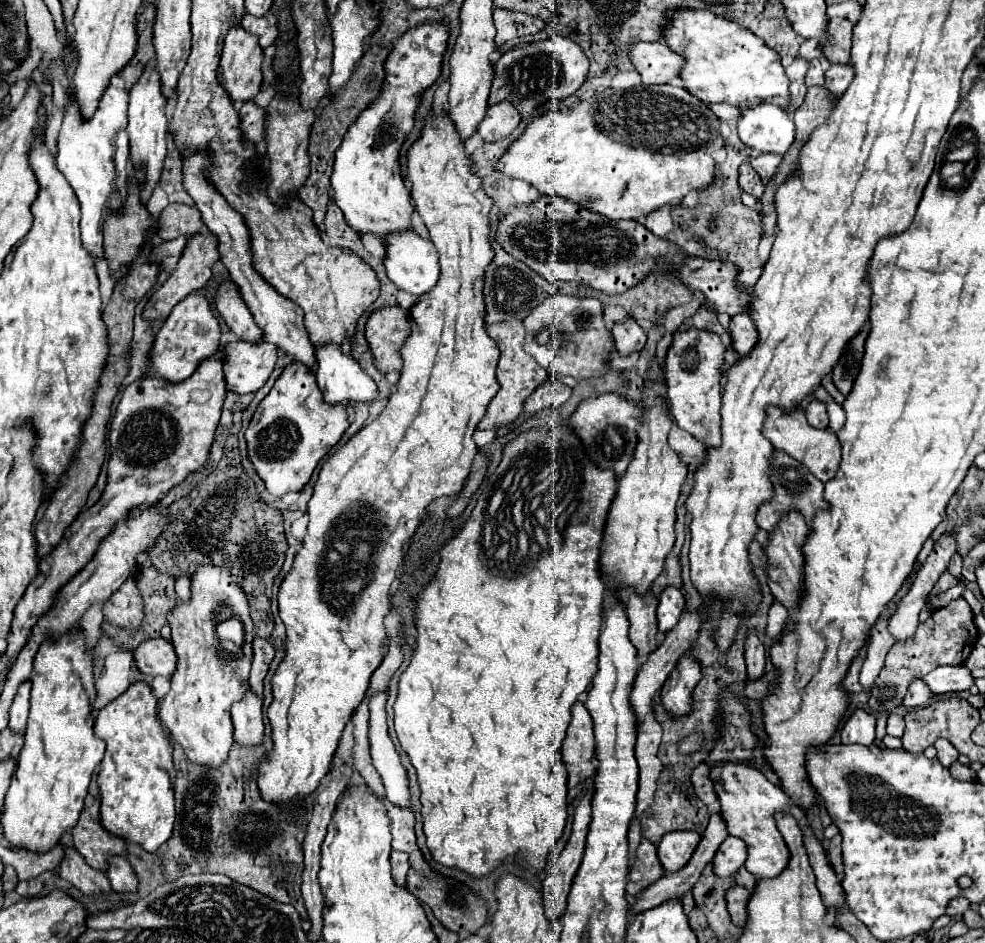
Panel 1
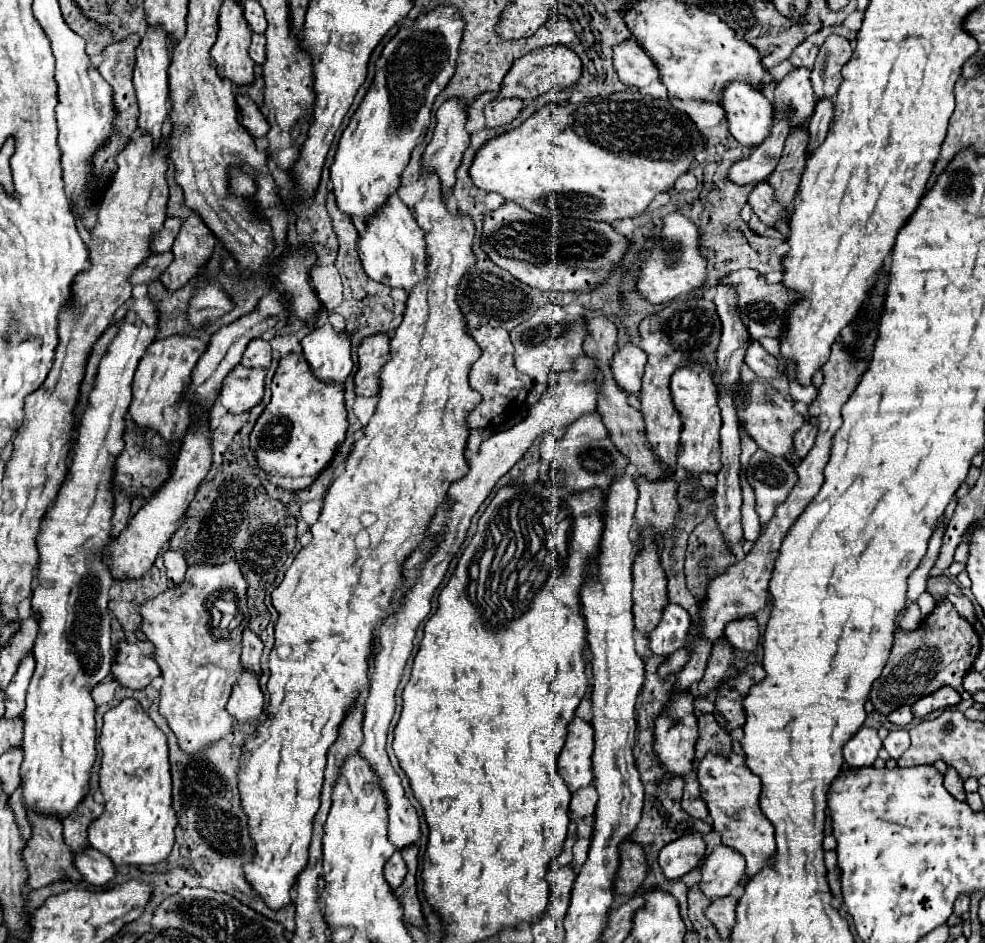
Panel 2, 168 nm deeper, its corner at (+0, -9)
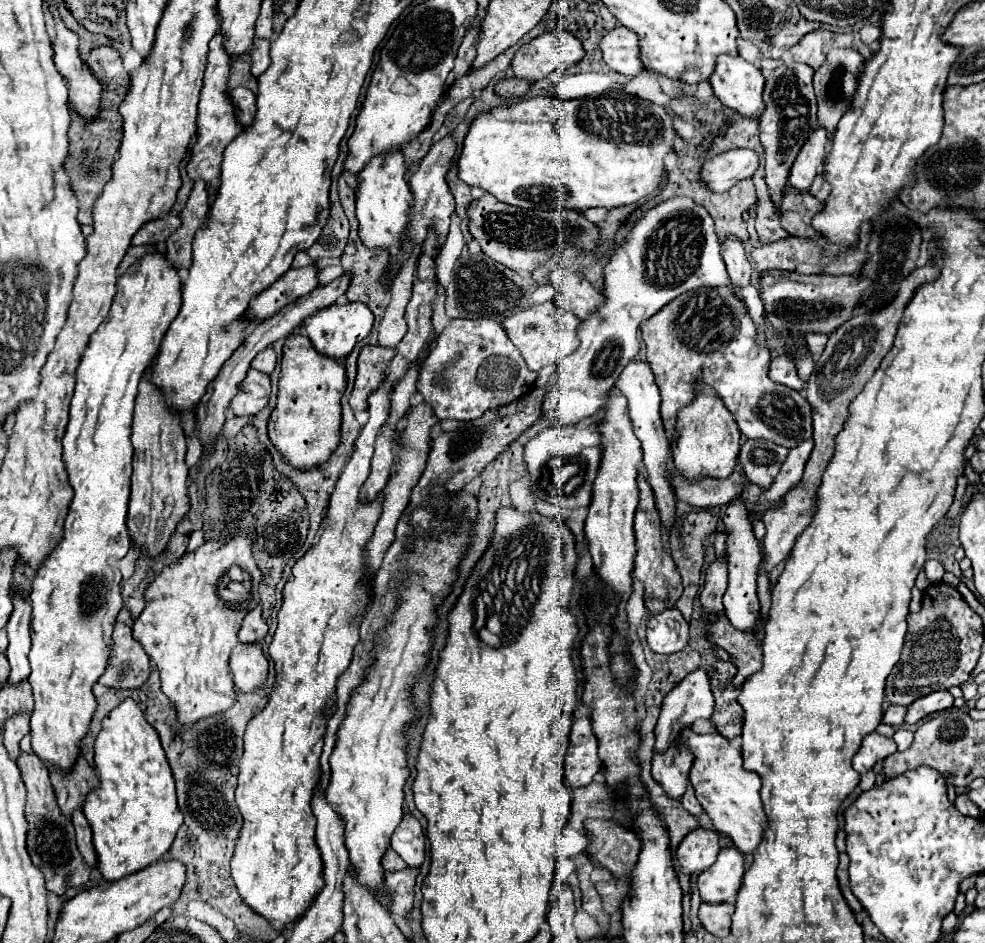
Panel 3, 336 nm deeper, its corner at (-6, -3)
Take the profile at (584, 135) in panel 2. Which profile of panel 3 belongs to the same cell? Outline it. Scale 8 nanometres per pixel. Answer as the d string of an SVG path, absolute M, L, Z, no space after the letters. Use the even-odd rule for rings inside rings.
M620 90L614 98L596 96L562 100L562 104L560 98L552 96L520 100L480 114L472 122L458 160L458 176L468 186L478 186L498 200L518 208L572 208L582 212L594 206L618 208L636 204L662 184L664 156L674 152L678 140L672 118L674 116L664 106L642 100L634 94L622 94Z

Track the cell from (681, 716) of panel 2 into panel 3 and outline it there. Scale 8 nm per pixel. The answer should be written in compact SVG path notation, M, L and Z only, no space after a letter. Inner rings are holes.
M674 742L666 752L654 752L652 776L672 798L680 798L688 786L694 754L688 746Z

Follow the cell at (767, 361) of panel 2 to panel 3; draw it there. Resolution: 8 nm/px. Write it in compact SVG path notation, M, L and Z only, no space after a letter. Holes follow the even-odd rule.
M776 356L776 358L772 358L768 370L770 370L770 378L774 382L784 384L784 386L794 388L794 390L802 390L804 388L804 382L798 378L796 366L794 366L794 362L788 356Z

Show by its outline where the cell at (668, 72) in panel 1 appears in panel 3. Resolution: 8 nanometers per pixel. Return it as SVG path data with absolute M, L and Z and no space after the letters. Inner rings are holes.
M618 26L612 32L608 32L608 36L604 36L602 52L604 62L622 76L634 78L644 70L644 64L640 60L638 36L636 32L630 32L624 26Z

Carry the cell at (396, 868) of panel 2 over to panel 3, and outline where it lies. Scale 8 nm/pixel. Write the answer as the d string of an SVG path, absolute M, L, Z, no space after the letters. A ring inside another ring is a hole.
M388 848L388 852L382 858L382 868L386 872L398 872L398 870L404 870L406 864L404 864L404 860L400 856L396 856L396 852L392 848Z

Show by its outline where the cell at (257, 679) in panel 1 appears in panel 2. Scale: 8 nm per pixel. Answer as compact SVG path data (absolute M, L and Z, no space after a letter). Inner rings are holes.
M246 628L242 632L242 654L240 654L240 660L242 660L244 666L254 670L256 674L260 674L260 656L262 656L262 650L264 650L262 640L252 630Z

